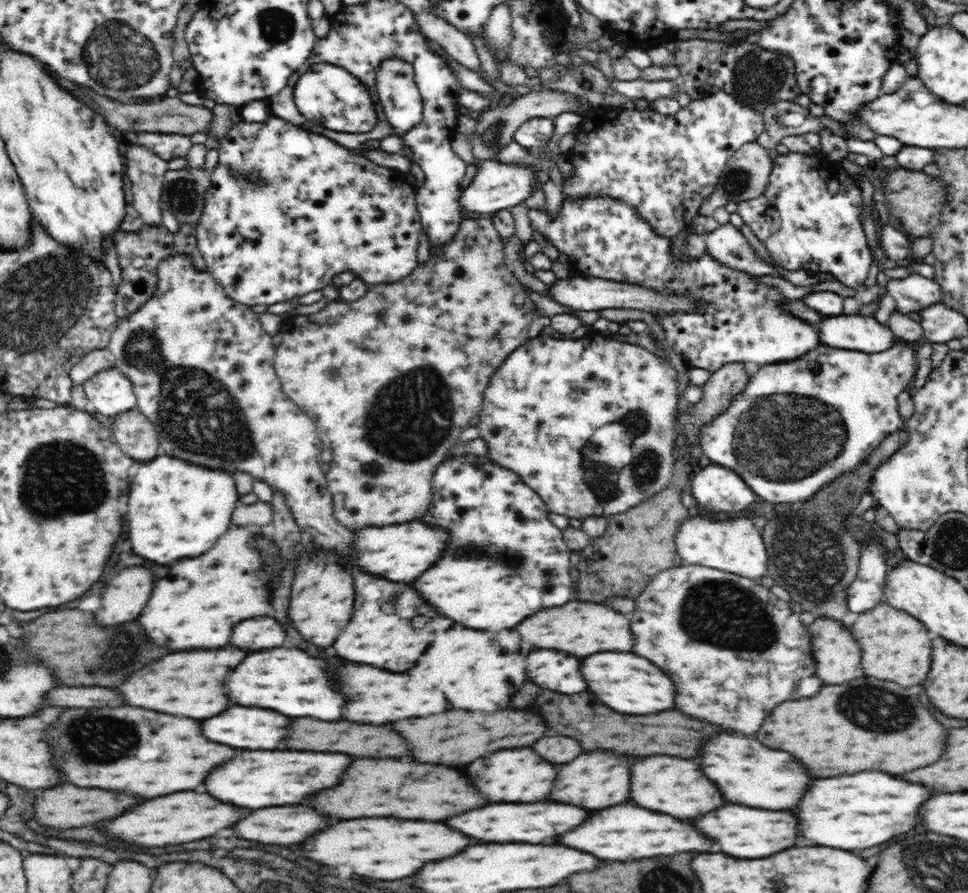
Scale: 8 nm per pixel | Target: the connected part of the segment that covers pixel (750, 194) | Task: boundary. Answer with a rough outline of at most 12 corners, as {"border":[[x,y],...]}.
{"border":[[758,142],[726,164],[718,194],[738,204],[768,187],[772,158]]}

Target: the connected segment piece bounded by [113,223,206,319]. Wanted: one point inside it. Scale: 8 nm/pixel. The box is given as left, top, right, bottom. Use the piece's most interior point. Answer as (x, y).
(140, 253)

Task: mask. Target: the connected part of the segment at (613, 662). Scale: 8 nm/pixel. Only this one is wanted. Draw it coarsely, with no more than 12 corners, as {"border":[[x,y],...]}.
{"border":[[630,652],[584,658],[590,690],[622,714],[676,708],[676,684]]}

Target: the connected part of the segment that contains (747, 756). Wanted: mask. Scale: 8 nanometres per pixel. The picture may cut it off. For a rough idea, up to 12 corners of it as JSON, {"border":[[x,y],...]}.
{"border":[[716,738],[702,764],[726,800],[792,810],[816,778],[758,740]]}

